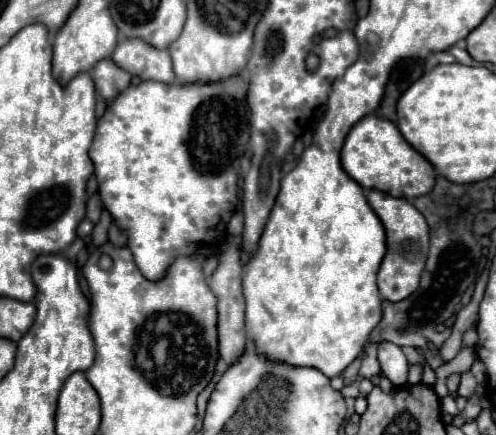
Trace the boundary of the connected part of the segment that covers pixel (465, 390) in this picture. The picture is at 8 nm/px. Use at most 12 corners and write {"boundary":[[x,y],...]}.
{"boundary":[[470,371],[462,373],[457,394],[470,397],[476,387],[476,379]]}

